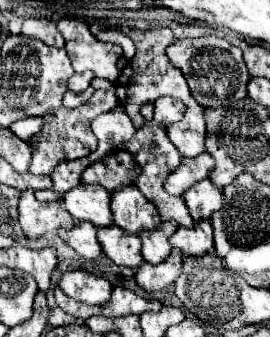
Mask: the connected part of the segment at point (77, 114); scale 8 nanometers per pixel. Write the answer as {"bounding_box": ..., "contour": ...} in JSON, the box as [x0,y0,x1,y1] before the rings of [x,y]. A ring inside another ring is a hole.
{"bounding_box":[30,87,118,177],"contour":[[[112,87],[108,91],[96,91],[92,95],[92,99],[88,103],[84,103],[82,107],[78,107],[78,109],[70,111],[70,109],[60,107],[58,111],[54,111],[50,115],[44,115],[44,119],[48,121],[46,127],[44,127],[44,131],[38,133],[38,135],[34,135],[34,141],[30,141],[30,145],[32,145],[30,173],[34,173],[34,175],[48,175],[50,177],[60,163],[90,155],[90,151],[94,149],[94,143],[96,143],[90,123],[94,121],[94,117],[98,117],[104,111],[114,109],[116,105],[118,105],[118,97],[116,97],[116,91]],[[78,137],[88,137],[88,139],[78,139]]]}

